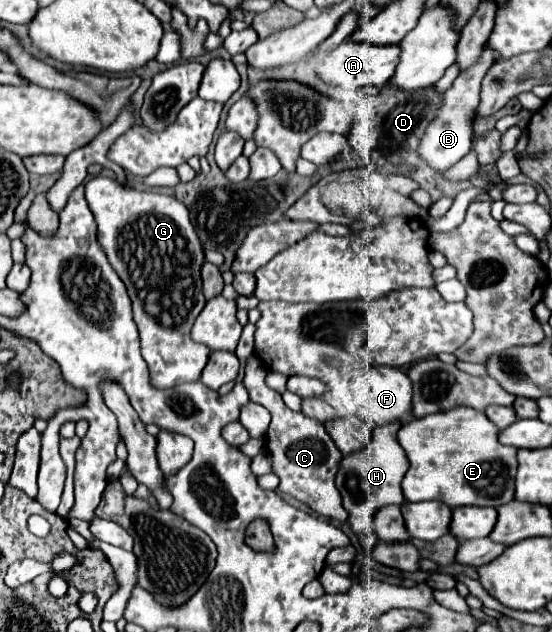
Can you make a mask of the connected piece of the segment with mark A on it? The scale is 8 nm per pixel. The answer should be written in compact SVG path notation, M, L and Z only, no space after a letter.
M343 41L337 49L333 49L329 55L325 55L317 65L317 75L333 85L339 85L343 89L351 87L365 87L365 85L377 85L383 87L391 75L395 73L399 65L399 45L371 45L371 43L357 43L357 41Z

